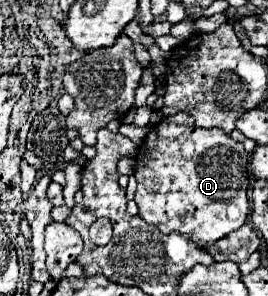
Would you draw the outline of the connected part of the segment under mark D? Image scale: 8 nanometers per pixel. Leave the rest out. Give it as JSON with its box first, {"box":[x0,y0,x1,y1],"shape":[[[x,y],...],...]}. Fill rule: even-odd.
{"box":[134,114,250,248],"shape":[[[174,114],[162,118],[160,124],[152,126],[140,144],[134,176],[138,180],[136,188],[136,204],[140,208],[138,216],[148,224],[154,224],[162,234],[180,232],[186,234],[196,246],[204,248],[220,240],[222,236],[238,230],[246,224],[250,202],[248,202],[248,152],[242,142],[232,140],[222,130],[204,130],[194,126],[194,118],[190,114]]]}

